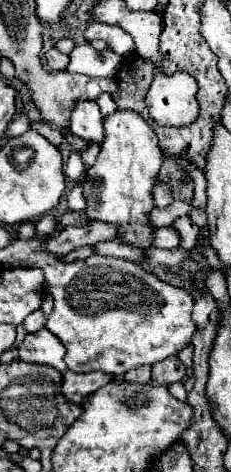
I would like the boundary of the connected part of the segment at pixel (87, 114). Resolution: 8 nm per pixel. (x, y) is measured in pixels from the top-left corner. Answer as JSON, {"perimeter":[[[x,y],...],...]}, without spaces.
{"perimeter":[[[81,101],[81,105],[77,105],[77,109],[73,109],[69,129],[71,129],[71,133],[75,133],[77,137],[81,137],[87,143],[103,145],[105,129],[103,129],[103,117],[99,113],[97,103]]]}

